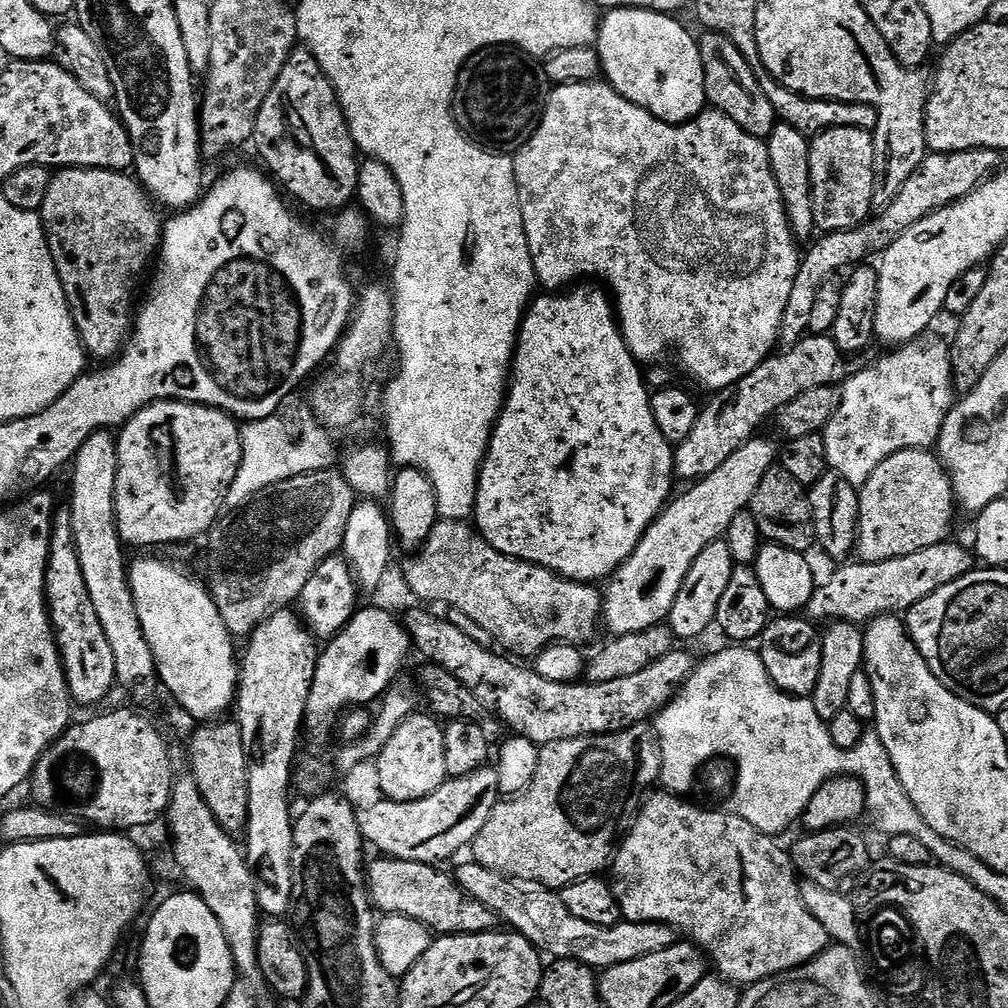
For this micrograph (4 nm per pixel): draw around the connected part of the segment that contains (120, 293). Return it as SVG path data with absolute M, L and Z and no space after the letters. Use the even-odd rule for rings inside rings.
M61 168L52 172L52 181L50 190L46 190L46 202L42 202L40 207L40 221L44 223L44 233L50 246L50 254L54 258L54 266L58 270L58 278L62 282L62 290L68 299L68 305L74 318L74 326L78 330L80 340L84 344L84 351L89 357L100 362L111 362L116 359L124 350L128 342L129 335L134 327L134 305L136 300L136 287L140 284L140 279L144 276L144 271L153 263L154 257L159 253L160 242L164 235L164 224L160 216L155 212L154 201L144 190L143 184L136 179L135 175L127 171L112 172L111 170L102 170L101 168Z

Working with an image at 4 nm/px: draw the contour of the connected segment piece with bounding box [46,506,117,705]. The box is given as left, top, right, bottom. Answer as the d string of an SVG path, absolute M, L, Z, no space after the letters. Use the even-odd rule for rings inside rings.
M66 506L57 507L52 526L46 592L48 617L52 620L52 631L56 633L56 644L60 647L60 657L68 679L68 693L77 705L100 704L107 698L112 684L117 683L114 650L110 650L110 642L106 642L106 630L102 630L102 622L98 622L98 614L94 611L94 602L90 602L90 590L86 590L86 578L82 578L82 565L78 562L74 546L70 510Z

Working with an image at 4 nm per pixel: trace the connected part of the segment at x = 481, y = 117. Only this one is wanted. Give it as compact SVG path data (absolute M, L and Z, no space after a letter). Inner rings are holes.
M495 44L468 57L456 79L452 113L456 125L477 141L500 150L516 150L536 133L549 91L548 75L533 57L521 48Z

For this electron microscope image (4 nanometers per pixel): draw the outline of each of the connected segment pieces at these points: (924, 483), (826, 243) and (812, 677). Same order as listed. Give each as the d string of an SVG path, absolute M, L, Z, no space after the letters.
M904 449L886 458L859 489L860 509L855 555L865 564L886 562L947 541L952 515L958 512L952 480L935 451Z
M975 148L965 152L934 152L928 155L906 178L906 186L898 190L898 198L890 202L890 206L879 209L865 224L841 232L826 232L811 245L809 252L803 253L800 269L794 278L794 290L790 290L790 298L786 302L786 310L780 323L779 343L784 346L797 344L809 335L810 313L814 310L814 298L827 280L833 279L847 264L859 265L867 256L879 257L899 238L910 226L922 222L939 208L950 206L970 194L989 176L1000 171L1002 167L1001 153L995 148Z
M780 614L769 619L758 641L758 651L766 666L766 674L770 674L772 681L783 692L811 697L814 686L818 686L818 670L822 670L821 635L821 629L800 614Z

